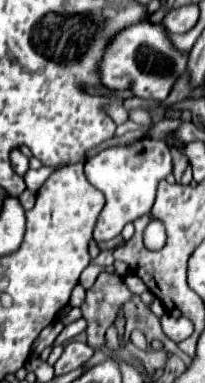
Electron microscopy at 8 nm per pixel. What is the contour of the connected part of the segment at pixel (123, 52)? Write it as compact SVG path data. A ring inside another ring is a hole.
M140 22L120 30L108 40L108 46L104 48L98 66L98 76L100 82L106 84L108 88L118 88L118 90L128 88L134 90L136 96L140 98L164 100L172 90L176 78L186 72L186 62L188 58L170 44L166 28L162 24L154 26L148 22Z

